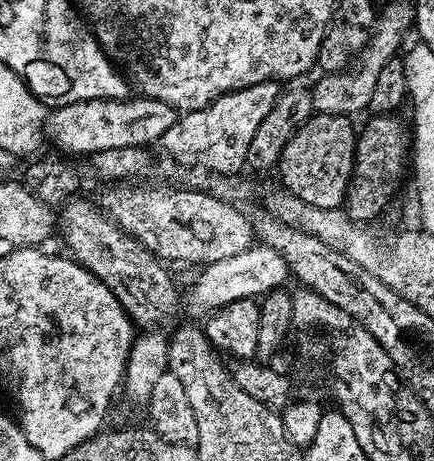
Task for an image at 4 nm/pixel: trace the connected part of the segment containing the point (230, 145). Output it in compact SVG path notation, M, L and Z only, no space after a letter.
M277 82L255 83L253 87L240 87L218 96L209 107L199 111L187 111L175 118L174 124L163 133L160 147L170 159L175 159L183 169L201 169L217 175L238 175L241 167L248 163L252 137L260 129L268 109L280 94Z

